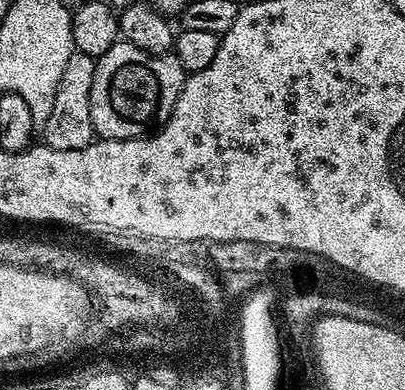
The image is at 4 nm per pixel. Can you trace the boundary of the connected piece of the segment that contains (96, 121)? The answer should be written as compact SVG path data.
M120 41L109 53L95 60L89 113L99 139L141 139L166 123L177 105L177 97L188 72L174 54L150 55L137 45Z

